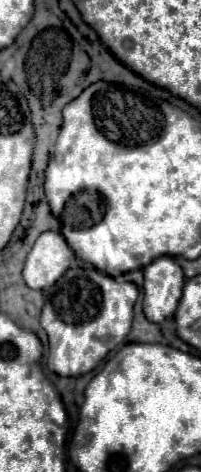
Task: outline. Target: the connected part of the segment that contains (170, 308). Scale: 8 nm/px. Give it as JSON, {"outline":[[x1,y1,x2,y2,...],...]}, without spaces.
{"outline":[[156,258,144,268,144,314,150,322,164,322,174,316,182,296,184,272,174,258]]}

